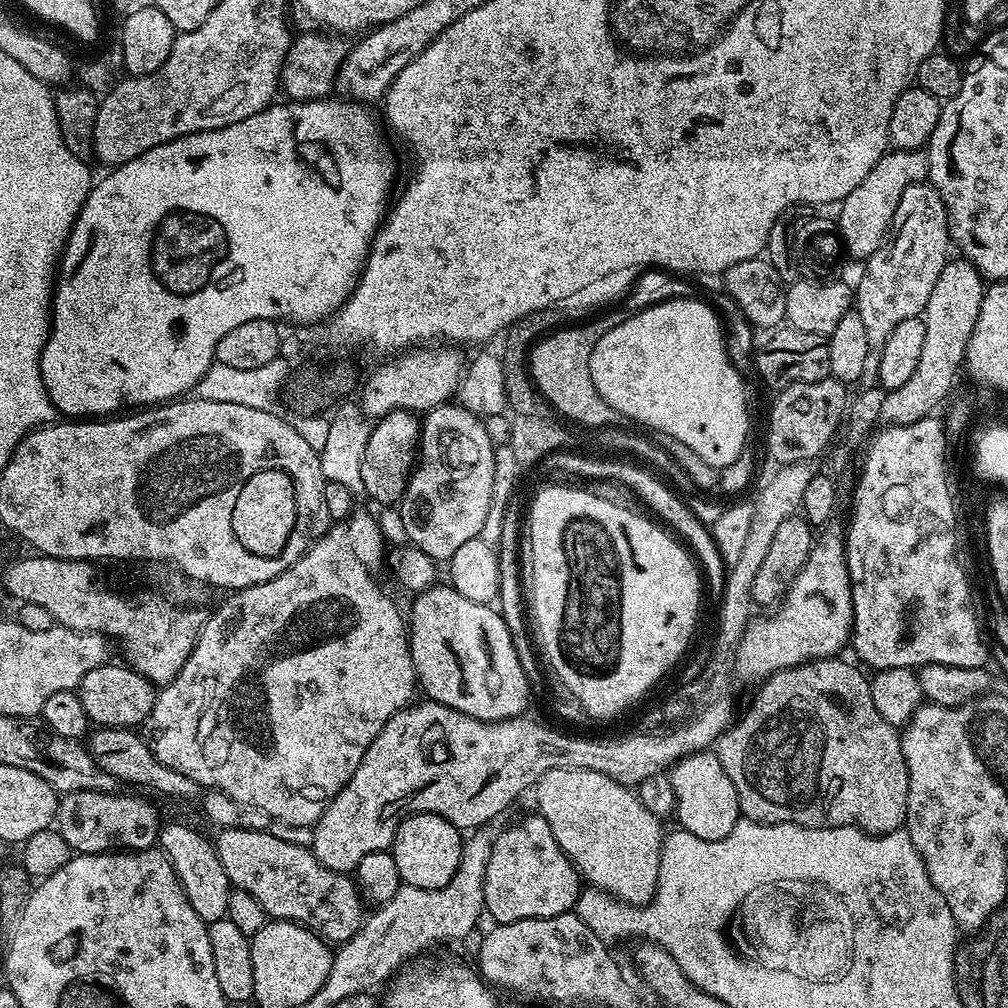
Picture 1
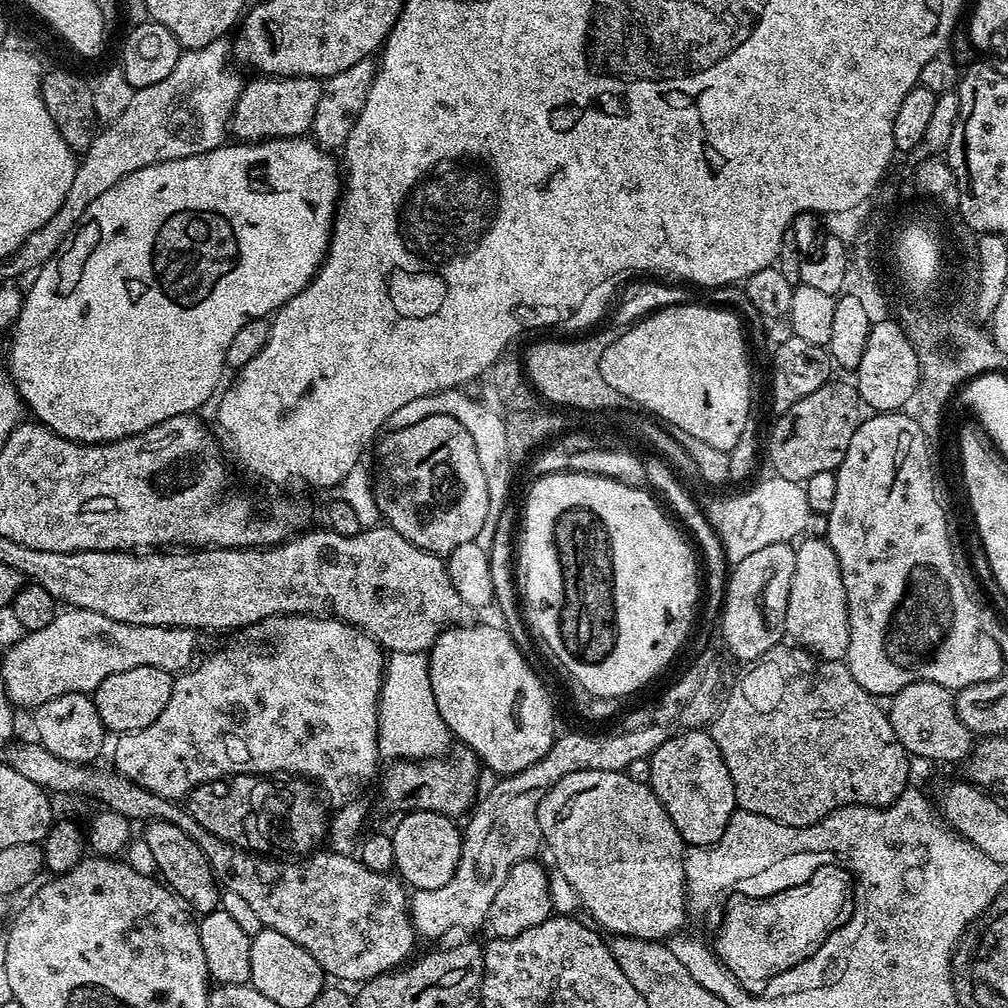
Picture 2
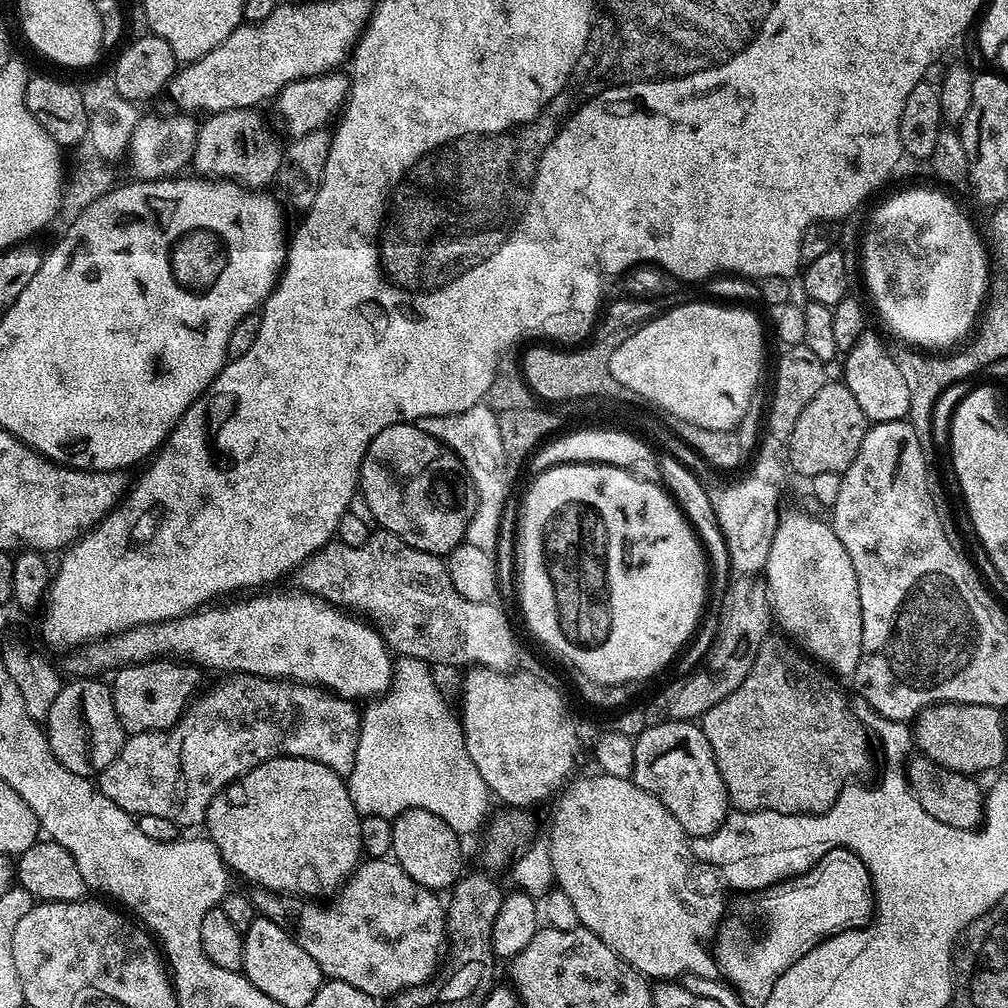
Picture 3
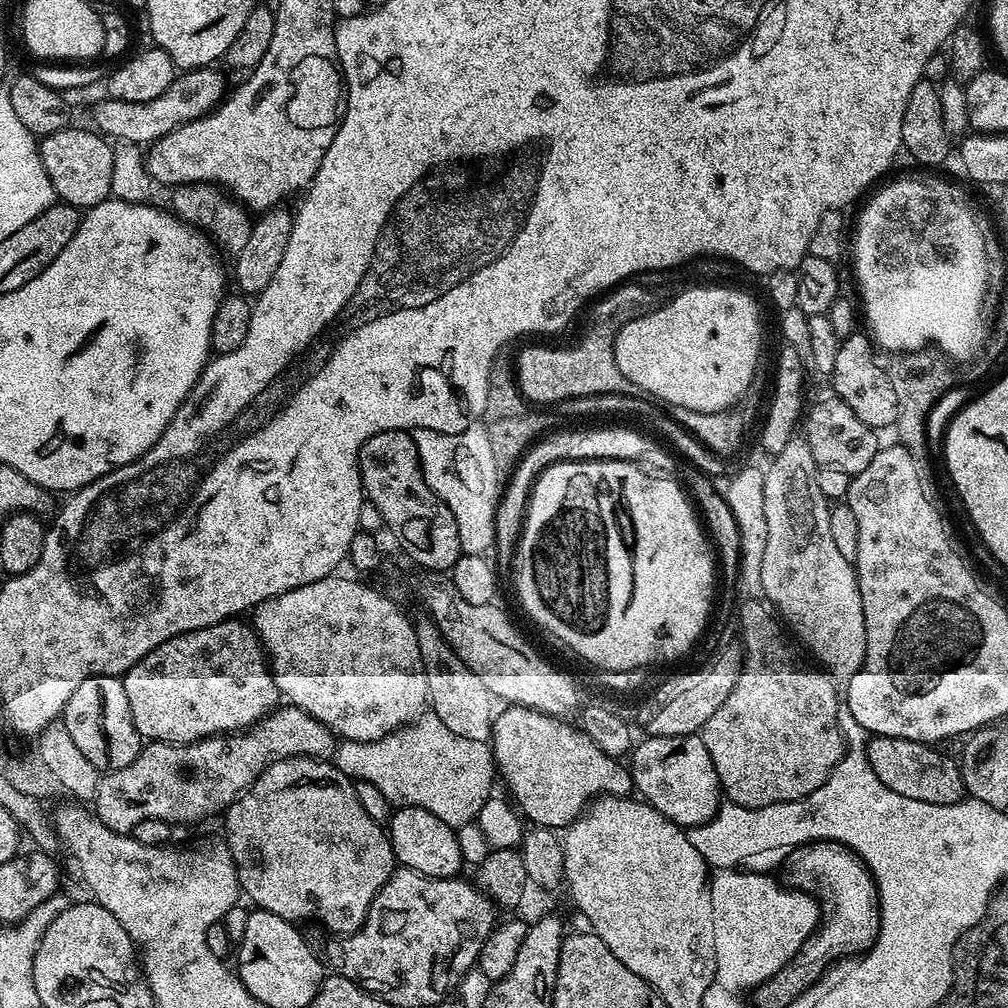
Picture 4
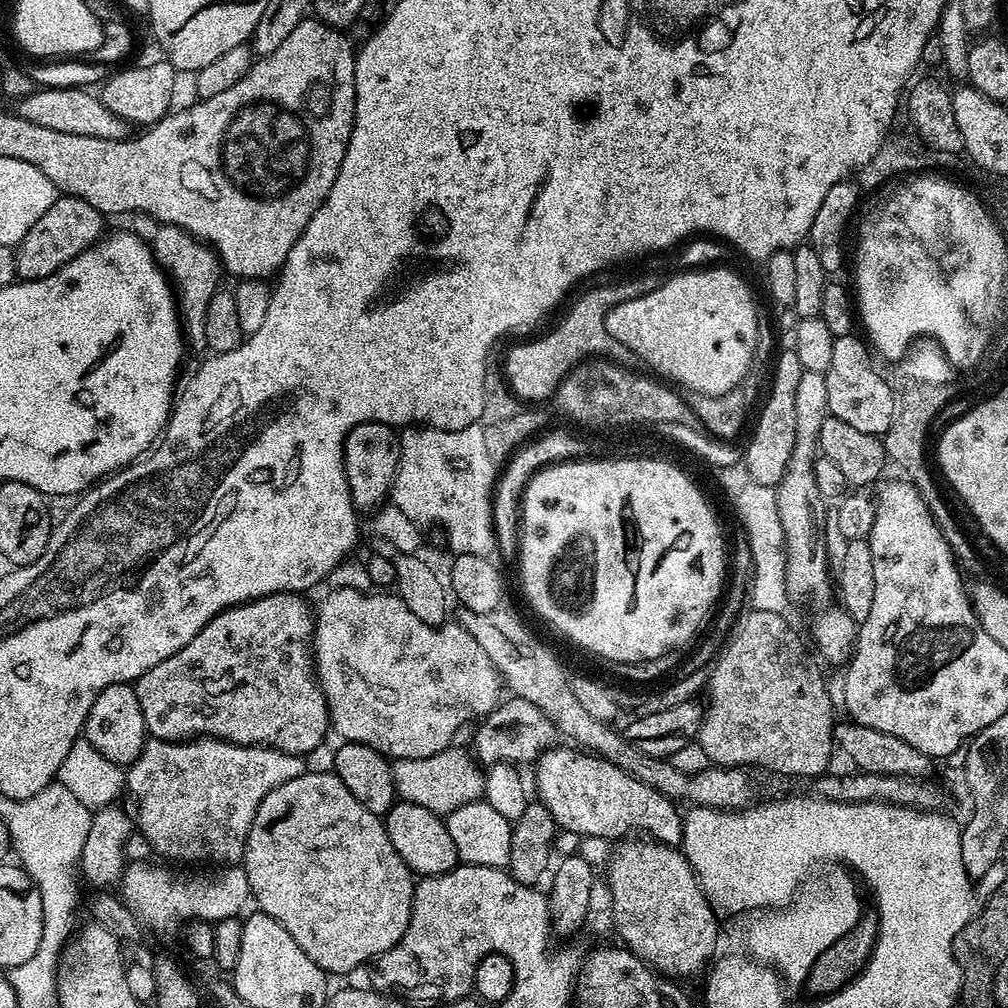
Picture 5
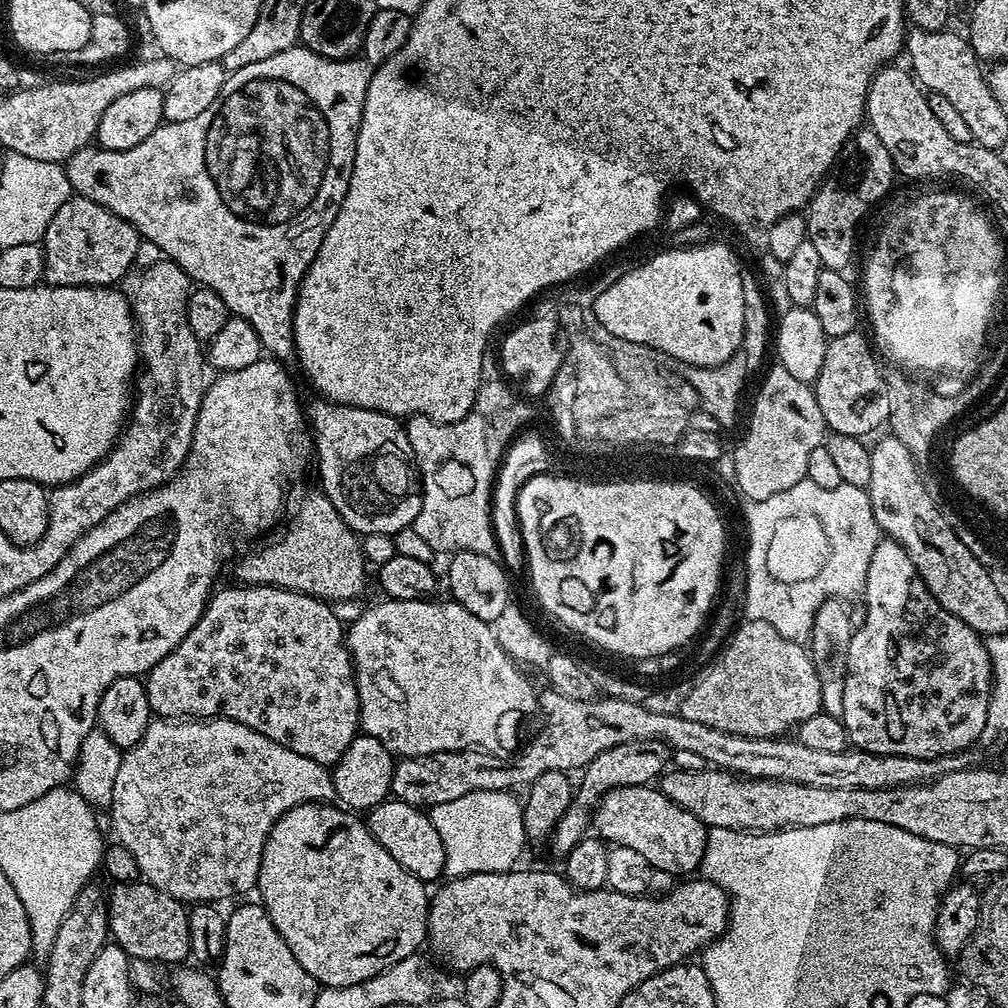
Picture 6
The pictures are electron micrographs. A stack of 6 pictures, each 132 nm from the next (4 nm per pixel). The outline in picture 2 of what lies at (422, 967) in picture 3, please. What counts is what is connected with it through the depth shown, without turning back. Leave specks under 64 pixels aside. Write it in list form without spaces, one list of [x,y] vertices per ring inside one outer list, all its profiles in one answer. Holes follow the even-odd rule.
[[[39,742],[16,743],[9,743],[3,749],[3,752],[5,751],[2,756],[3,763],[18,770],[18,774],[23,774],[25,778],[30,778],[30,782],[34,782],[39,788],[52,794],[81,792],[84,796],[93,796],[100,806],[109,812],[124,816],[129,822],[161,820],[174,822],[174,826],[186,830],[186,834],[190,834],[190,838],[198,842],[202,854],[206,854],[217,881],[227,891],[240,895],[254,909],[254,914],[258,914],[264,928],[283,934],[285,938],[290,938],[290,942],[298,942],[298,946],[302,946],[302,950],[306,950],[306,954],[310,954],[310,958],[314,958],[314,962],[318,962],[320,969],[329,977],[337,976],[340,980],[356,980],[355,982],[372,980],[383,972],[390,972],[401,967],[413,955],[412,947],[418,943],[418,937],[412,926],[412,916],[408,913],[410,896],[405,885],[395,875],[370,870],[355,855],[343,856],[329,850],[323,850],[323,852],[316,850],[303,858],[294,858],[298,860],[268,860],[272,858],[237,848],[230,842],[210,834],[210,830],[194,822],[187,807],[130,782],[115,770],[103,772],[92,764],[66,762],[58,758],[56,754],[50,754],[50,750],[43,748]]]

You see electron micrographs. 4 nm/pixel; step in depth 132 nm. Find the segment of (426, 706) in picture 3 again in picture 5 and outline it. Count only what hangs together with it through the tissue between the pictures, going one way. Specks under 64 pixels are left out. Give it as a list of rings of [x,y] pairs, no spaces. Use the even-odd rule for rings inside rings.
[[[457,746],[444,748],[424,759],[404,759],[393,763],[392,777],[397,795],[405,802],[425,806],[432,813],[447,816],[460,806],[472,804],[484,793],[485,773],[476,758]]]

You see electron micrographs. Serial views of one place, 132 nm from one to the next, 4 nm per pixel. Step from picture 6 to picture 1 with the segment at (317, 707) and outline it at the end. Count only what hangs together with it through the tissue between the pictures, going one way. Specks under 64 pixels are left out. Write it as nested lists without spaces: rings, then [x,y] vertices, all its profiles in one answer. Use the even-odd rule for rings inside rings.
[[[109,662],[90,670],[86,678],[75,688],[76,697],[82,702],[89,721],[102,728],[135,729],[147,720],[150,710],[154,710],[157,685],[151,684],[145,676],[138,674],[127,663]]]

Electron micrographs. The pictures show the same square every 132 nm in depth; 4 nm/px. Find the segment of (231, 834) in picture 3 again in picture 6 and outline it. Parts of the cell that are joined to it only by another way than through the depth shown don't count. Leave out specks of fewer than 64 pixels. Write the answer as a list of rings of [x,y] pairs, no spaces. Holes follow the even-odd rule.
[[[328,802],[319,804],[299,804],[282,818],[278,818],[276,825],[270,830],[266,838],[266,846],[262,850],[262,862],[260,863],[260,878],[258,881],[259,903],[262,905],[265,914],[274,922],[274,930],[282,934],[286,946],[290,946],[290,954],[298,958],[302,970],[313,976],[317,985],[325,988],[341,988],[342,986],[354,986],[358,982],[366,982],[366,978],[374,978],[374,974],[382,974],[390,966],[402,962],[408,956],[415,956],[421,951],[420,943],[425,943],[428,935],[428,909],[430,907],[430,892],[427,892],[425,881],[419,880],[414,874],[406,871],[401,864],[394,862],[390,854],[370,834],[367,823],[355,811],[343,806],[335,806]]]

